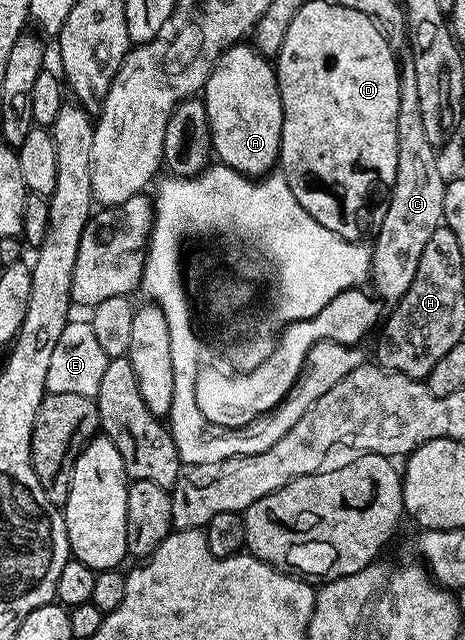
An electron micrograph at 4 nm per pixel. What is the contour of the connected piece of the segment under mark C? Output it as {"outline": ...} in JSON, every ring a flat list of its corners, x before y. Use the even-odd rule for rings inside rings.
{"outline":[[411,60,405,61,400,66,400,99,398,100,398,172,396,173,396,182,390,187,392,199,388,202,388,207,384,210,384,219,380,222,380,231,376,234,376,243,371,243,372,251,372,273,370,275,370,286,376,289,376,294,380,298,385,298,388,304,395,304,399,298,406,292,406,288,410,288,410,284,414,280,414,272,418,272,418,260,422,257,422,248,426,248,426,240,430,240,430,232,434,232,434,228,438,228,444,221,444,209,442,208,442,196,444,195,444,187,446,185,446,177,440,171,440,162,436,159,438,154,437,147,430,144,430,140,426,140,426,131,422,125,422,107,418,100,418,80,414,76,414,64]]}

